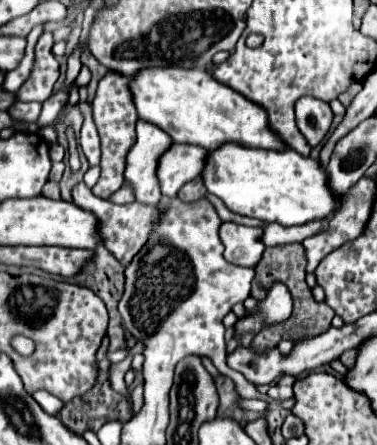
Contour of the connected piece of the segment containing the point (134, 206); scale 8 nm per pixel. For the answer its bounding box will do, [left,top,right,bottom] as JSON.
[72,184,158,266]

